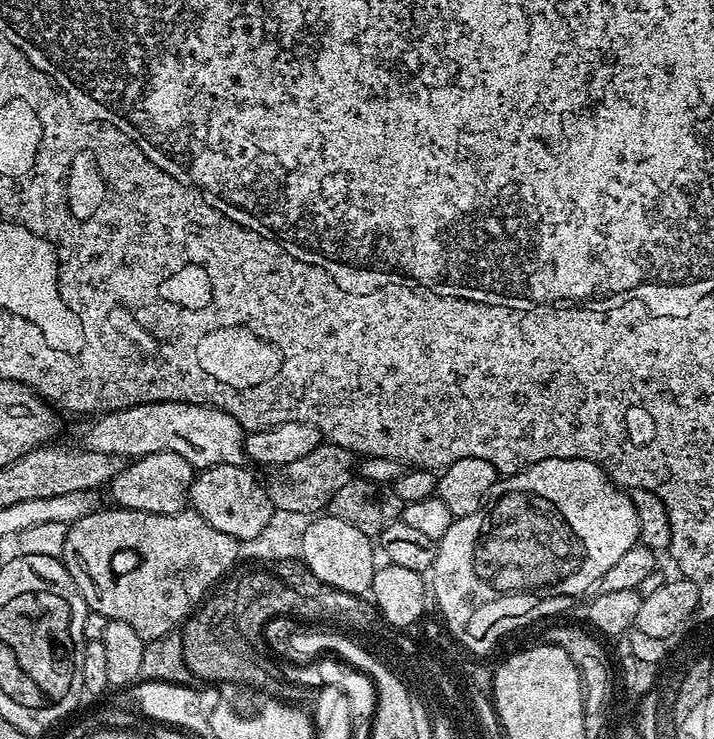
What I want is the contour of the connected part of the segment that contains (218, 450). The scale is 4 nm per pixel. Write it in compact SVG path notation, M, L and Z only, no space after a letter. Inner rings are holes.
M136 404L132 408L119 408L116 412L106 412L95 417L96 420L84 432L83 447L90 452L106 452L121 458L139 458L149 456L151 452L169 452L186 458L193 469L207 470L220 464L245 463L245 431L230 414L207 404Z

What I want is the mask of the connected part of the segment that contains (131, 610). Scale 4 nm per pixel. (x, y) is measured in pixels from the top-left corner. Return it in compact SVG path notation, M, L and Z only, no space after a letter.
M112 507L101 512L91 510L85 517L68 525L62 553L64 568L91 611L102 614L108 621L121 620L126 626L134 626L146 642L163 640L183 625L217 587L215 584L235 566L242 548L241 541L230 534L222 534L222 530L214 530L214 526L210 526L210 522L203 520L195 510L163 516Z

